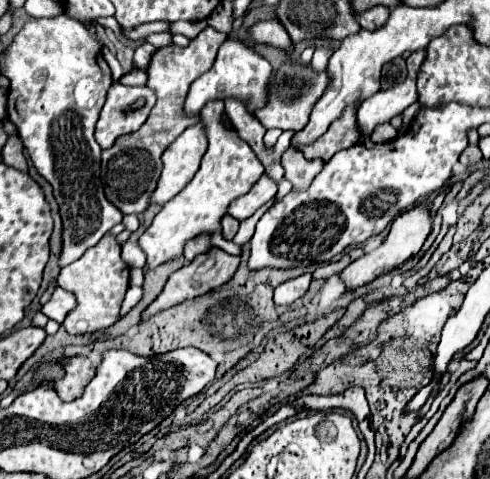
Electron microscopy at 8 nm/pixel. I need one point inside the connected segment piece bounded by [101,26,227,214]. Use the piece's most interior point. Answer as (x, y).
(130, 169)

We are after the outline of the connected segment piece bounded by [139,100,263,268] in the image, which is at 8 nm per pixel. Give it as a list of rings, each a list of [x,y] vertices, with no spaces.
[[[213,100],[207,106],[203,106],[201,120],[205,124],[209,148],[203,156],[201,168],[193,176],[193,180],[161,208],[161,212],[153,218],[153,224],[141,234],[139,246],[147,254],[147,268],[155,268],[175,256],[181,256],[185,242],[203,232],[211,234],[213,246],[217,246],[233,256],[241,254],[241,246],[237,246],[235,242],[225,240],[221,236],[219,222],[221,222],[221,216],[227,214],[227,204],[231,204],[231,200],[247,194],[253,188],[253,184],[261,178],[263,164],[257,160],[257,156],[249,148],[249,144],[237,136],[235,130],[227,130],[227,126],[221,124],[223,112],[225,112],[225,108],[223,108],[221,100]]]

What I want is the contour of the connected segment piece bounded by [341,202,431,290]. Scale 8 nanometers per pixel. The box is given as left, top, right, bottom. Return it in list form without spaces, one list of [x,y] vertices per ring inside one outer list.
[[[421,202],[421,204],[413,206],[411,210],[399,214],[399,216],[393,220],[391,230],[389,230],[387,238],[383,240],[383,244],[381,244],[377,250],[373,250],[373,252],[369,252],[369,254],[361,256],[359,260],[351,262],[351,264],[341,272],[341,278],[347,282],[347,290],[355,290],[355,288],[359,288],[359,286],[375,280],[375,278],[381,276],[381,274],[387,274],[387,272],[391,272],[391,270],[395,270],[395,268],[401,268],[407,260],[411,260],[411,258],[421,250],[421,246],[423,246],[423,242],[427,240],[429,232],[431,232],[431,214],[429,214],[429,206],[427,206],[425,202]]]

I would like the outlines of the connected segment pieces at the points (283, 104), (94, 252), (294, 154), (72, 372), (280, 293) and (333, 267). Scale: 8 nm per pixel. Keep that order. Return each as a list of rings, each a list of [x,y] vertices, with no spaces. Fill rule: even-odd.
[[[283,62],[277,70],[277,74],[271,76],[269,86],[269,98],[267,106],[255,110],[255,118],[269,130],[269,128],[281,128],[281,130],[293,130],[299,132],[309,120],[309,114],[313,110],[313,104],[323,96],[323,90],[327,90],[327,70],[315,72],[309,66],[299,66],[295,62]]]
[[[107,232],[97,242],[97,246],[93,246],[91,250],[87,250],[87,254],[83,254],[83,258],[65,266],[59,272],[57,284],[63,290],[69,290],[71,294],[75,294],[77,298],[75,310],[71,310],[63,322],[69,334],[97,332],[115,324],[121,310],[123,296],[129,288],[129,266],[121,260],[121,244],[117,244],[115,236]]]
[[[293,142],[289,146],[289,150],[283,154],[283,168],[285,168],[285,178],[289,182],[293,182],[295,190],[305,190],[311,180],[321,172],[325,164],[321,160],[305,160],[305,156],[297,150],[293,150]]]
[[[85,356],[63,358],[61,366],[65,366],[65,374],[53,382],[53,388],[61,400],[71,402],[83,394],[87,382],[95,376],[95,366]]]
[[[303,274],[303,276],[297,276],[293,280],[283,282],[281,286],[275,288],[275,294],[273,294],[275,304],[291,304],[291,302],[295,302],[297,298],[301,298],[307,292],[309,282],[311,282],[311,274]]]
[[[343,256],[343,258],[337,260],[337,262],[329,262],[329,264],[325,264],[325,266],[319,266],[319,268],[313,272],[313,278],[329,278],[329,276],[333,276],[333,274],[339,274],[347,264],[349,264],[349,256]]]

